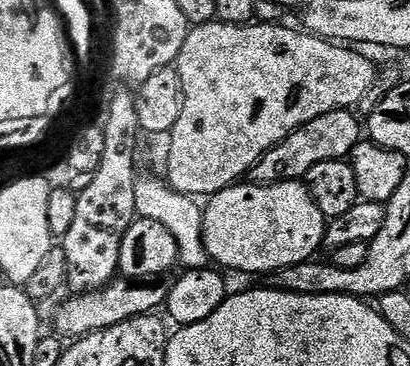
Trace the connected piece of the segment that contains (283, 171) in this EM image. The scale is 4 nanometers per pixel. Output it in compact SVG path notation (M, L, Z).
M333 110L317 117L307 125L302 125L290 133L280 145L269 150L253 166L248 175L249 181L257 185L274 185L285 181L299 181L316 165L326 160L347 159L356 144L362 140L362 124L350 110Z

